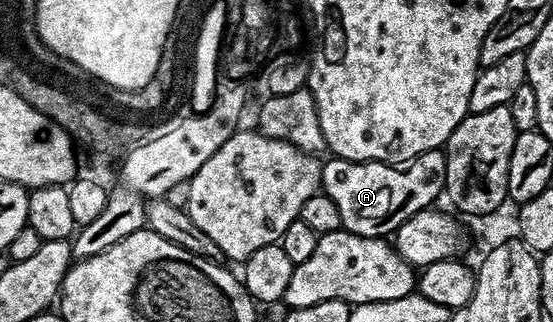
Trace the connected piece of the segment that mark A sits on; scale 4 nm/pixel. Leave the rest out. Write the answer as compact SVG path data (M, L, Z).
M442 149L424 151L413 161L399 167L385 161L349 161L331 156L322 167L321 192L336 203L342 228L361 237L381 237L393 234L416 211L431 208L444 193L446 155Z

